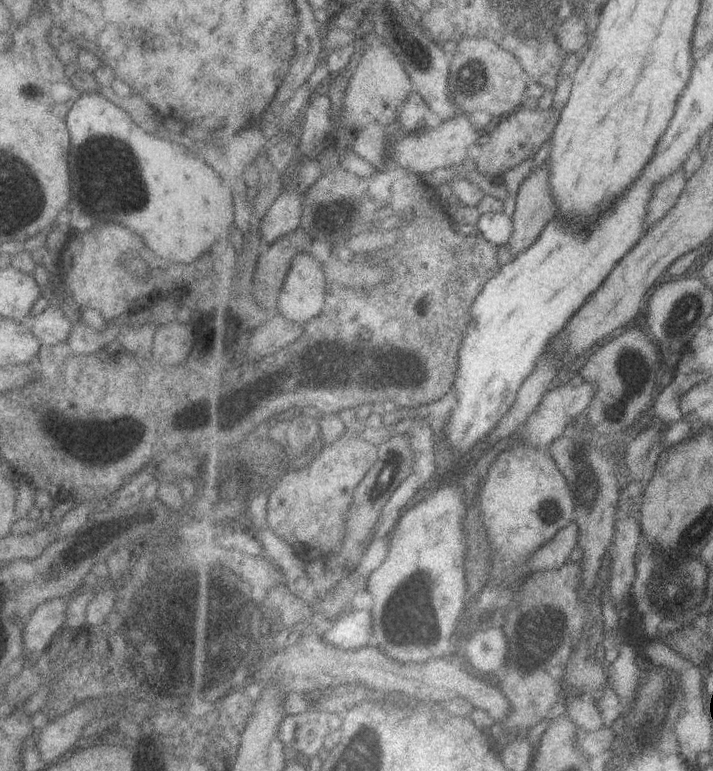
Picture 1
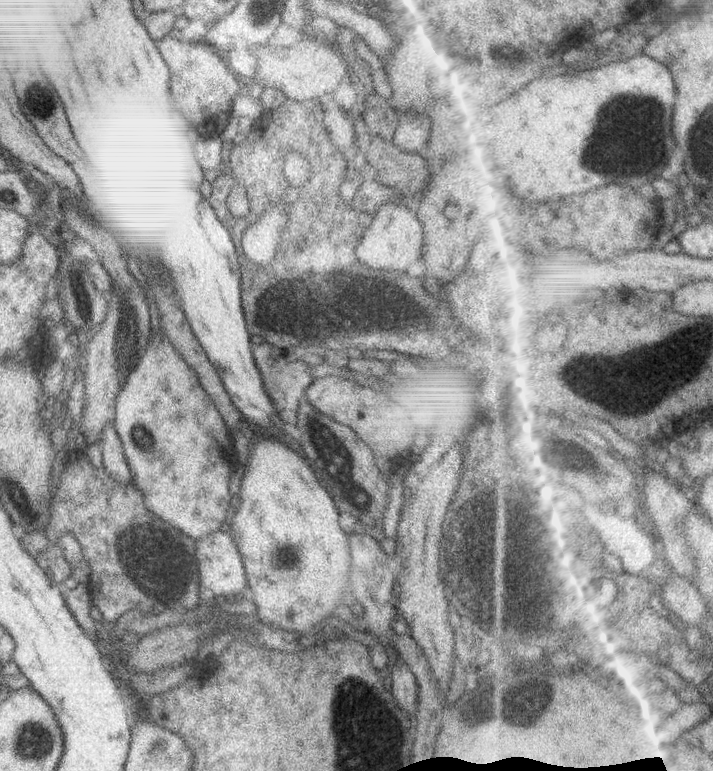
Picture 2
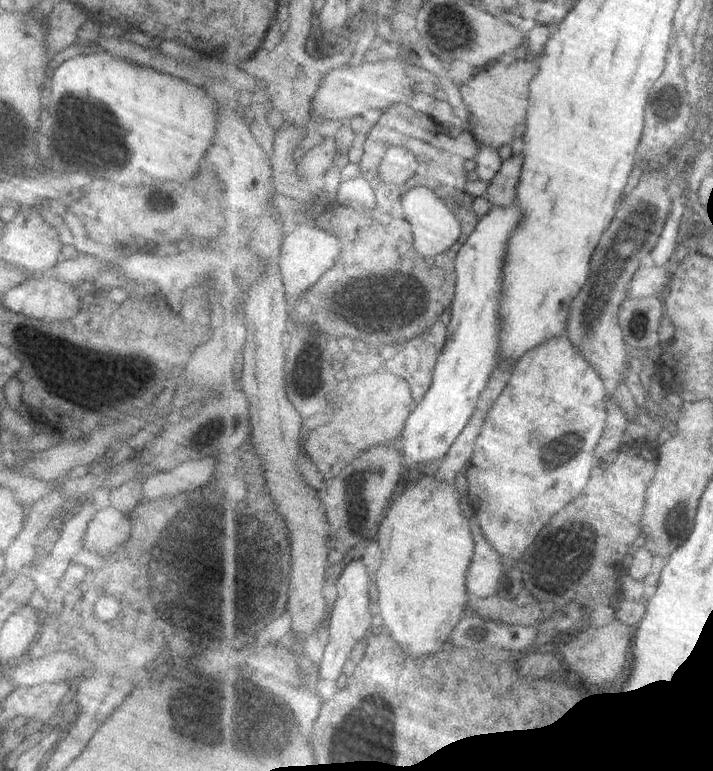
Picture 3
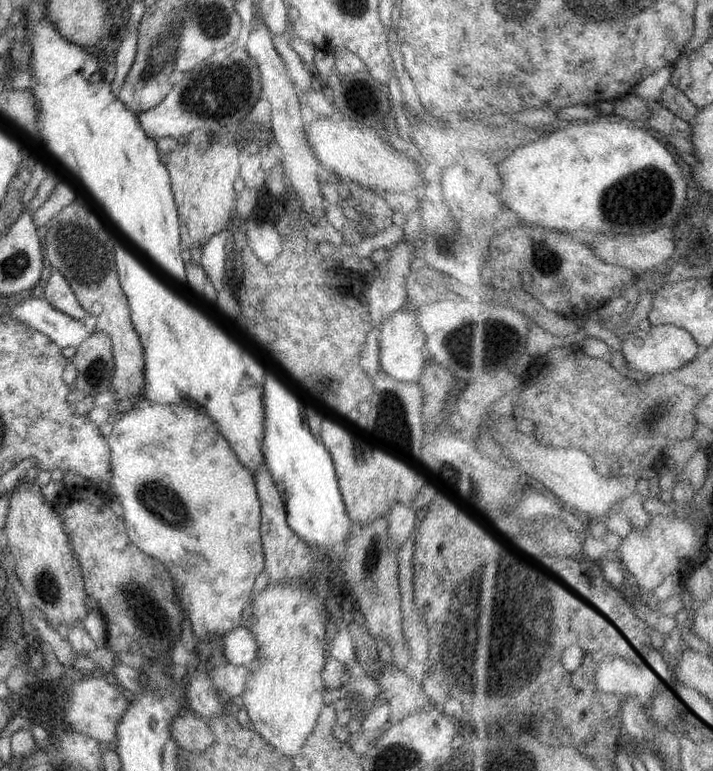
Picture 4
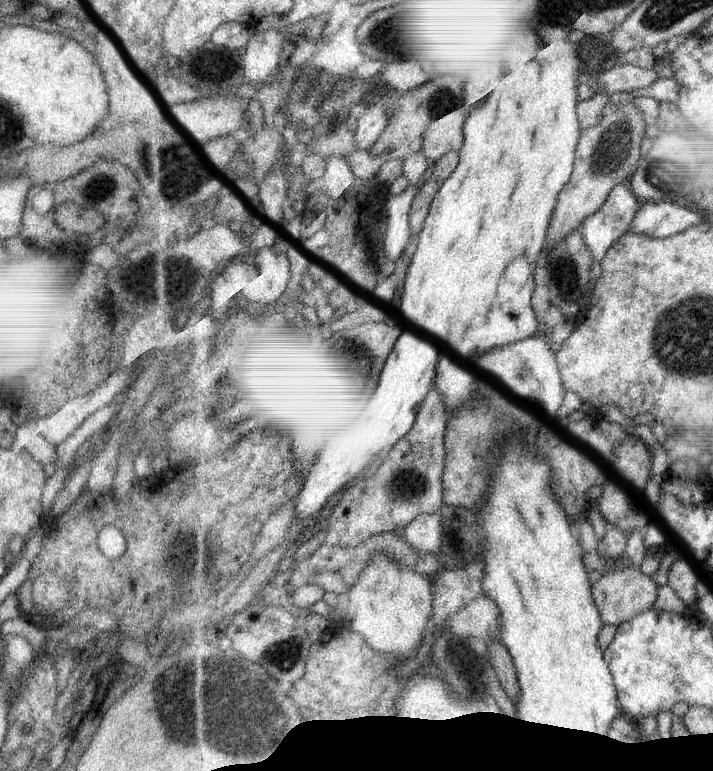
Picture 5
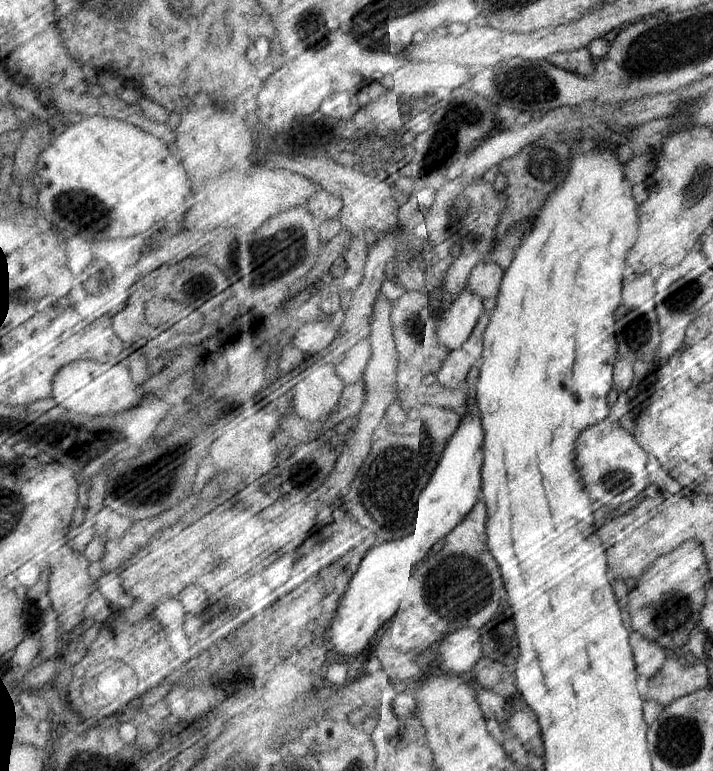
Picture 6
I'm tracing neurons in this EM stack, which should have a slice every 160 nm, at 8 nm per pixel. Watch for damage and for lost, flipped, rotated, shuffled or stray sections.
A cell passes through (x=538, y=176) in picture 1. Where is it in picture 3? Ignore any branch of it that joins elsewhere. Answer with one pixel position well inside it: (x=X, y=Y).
(x=503, y=190)

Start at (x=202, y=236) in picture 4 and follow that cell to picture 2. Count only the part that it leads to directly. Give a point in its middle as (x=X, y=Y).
(x=200, y=85)

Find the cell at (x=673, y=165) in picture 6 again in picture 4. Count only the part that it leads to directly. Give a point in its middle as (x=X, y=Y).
(x=74, y=243)

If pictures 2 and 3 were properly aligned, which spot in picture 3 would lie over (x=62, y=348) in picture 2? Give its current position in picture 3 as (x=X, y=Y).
(x=658, y=364)

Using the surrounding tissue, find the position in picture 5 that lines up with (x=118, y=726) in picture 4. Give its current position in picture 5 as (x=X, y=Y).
(x=585, y=619)

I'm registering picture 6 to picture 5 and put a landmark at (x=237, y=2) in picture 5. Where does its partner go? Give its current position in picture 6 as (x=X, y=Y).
(x=348, y=69)

